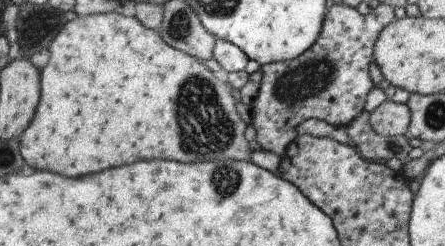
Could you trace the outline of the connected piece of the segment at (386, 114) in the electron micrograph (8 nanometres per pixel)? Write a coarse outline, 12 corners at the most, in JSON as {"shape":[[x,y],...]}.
{"shape":[[383,101],[369,113],[369,124],[389,138],[407,134],[411,109]]}

